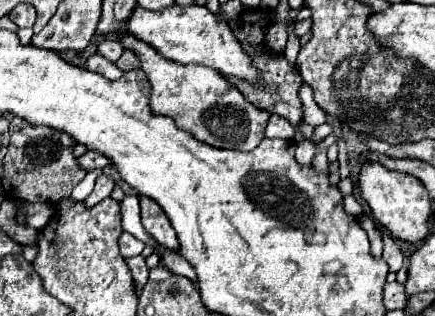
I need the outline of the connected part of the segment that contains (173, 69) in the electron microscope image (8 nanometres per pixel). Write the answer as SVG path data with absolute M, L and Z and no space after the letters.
M125 24L121 26L121 44L123 48L131 48L141 58L141 68L151 82L151 110L155 114L173 118L181 130L215 148L237 148L241 152L251 152L263 140L265 126L271 114L247 102L243 94L213 68L211 72L207 72L205 66L177 64L173 60L167 60L149 44L127 34Z

